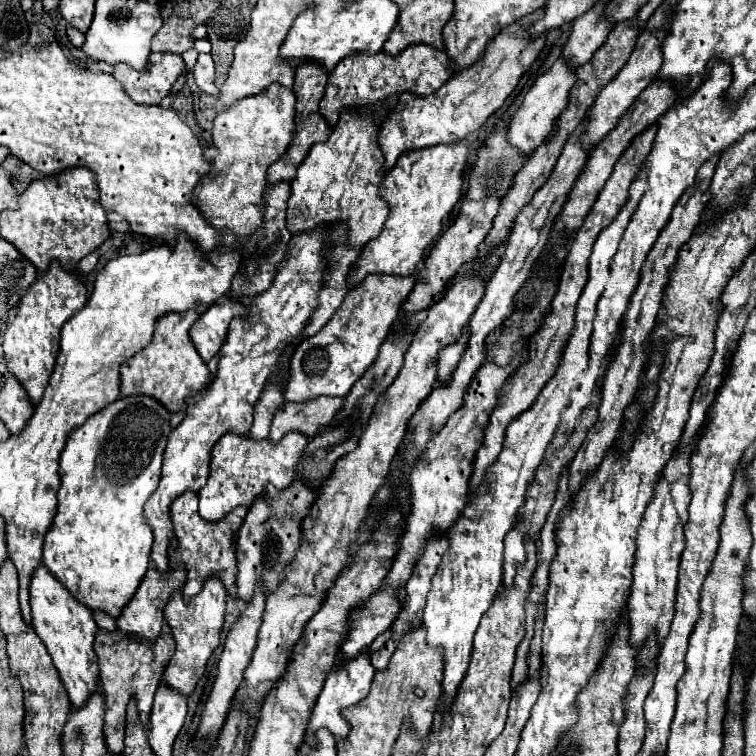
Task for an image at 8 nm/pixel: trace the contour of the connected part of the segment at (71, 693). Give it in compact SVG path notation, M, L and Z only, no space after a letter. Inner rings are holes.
M44 565L38 567L32 577L30 607L34 631L46 645L52 661L56 663L72 709L82 709L88 697L98 691L98 665L94 655L94 637L98 633L98 627L94 623L92 611L82 603L76 603L76 599L66 591L66 587L62 587L62 583L54 579Z

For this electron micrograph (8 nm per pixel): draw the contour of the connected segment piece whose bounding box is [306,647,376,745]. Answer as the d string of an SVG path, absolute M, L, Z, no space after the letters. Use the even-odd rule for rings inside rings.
M366 647L366 651L362 651L362 655L358 655L358 659L346 659L346 663L342 663L342 671L332 671L328 677L326 677L326 683L324 683L324 689L322 693L318 695L316 699L316 705L312 709L312 715L310 715L310 723L308 723L308 733L306 733L306 743L310 745L316 745L316 739L314 739L314 733L322 727L326 727L336 741L340 739L346 739L348 731L350 731L350 725L346 723L346 719L340 715L340 709L342 707L348 707L348 705L356 705L360 703L368 691L370 691L370 683L372 683L372 675L376 673L376 669L372 667L370 663L370 647Z

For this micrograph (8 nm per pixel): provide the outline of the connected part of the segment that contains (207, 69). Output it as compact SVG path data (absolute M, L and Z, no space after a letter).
M199 54L192 70L192 74L201 91L210 95L216 95L216 93L219 93L219 89L214 84L215 65L211 54Z

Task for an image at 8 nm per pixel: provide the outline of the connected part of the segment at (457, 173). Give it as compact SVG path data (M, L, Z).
M458 141L454 145L436 145L402 155L392 171L384 177L380 187L380 199L388 203L388 219L376 239L362 249L356 269L364 273L386 275L414 275L416 265L422 261L426 247L442 231L452 207L462 195L462 171L468 159L470 143Z

